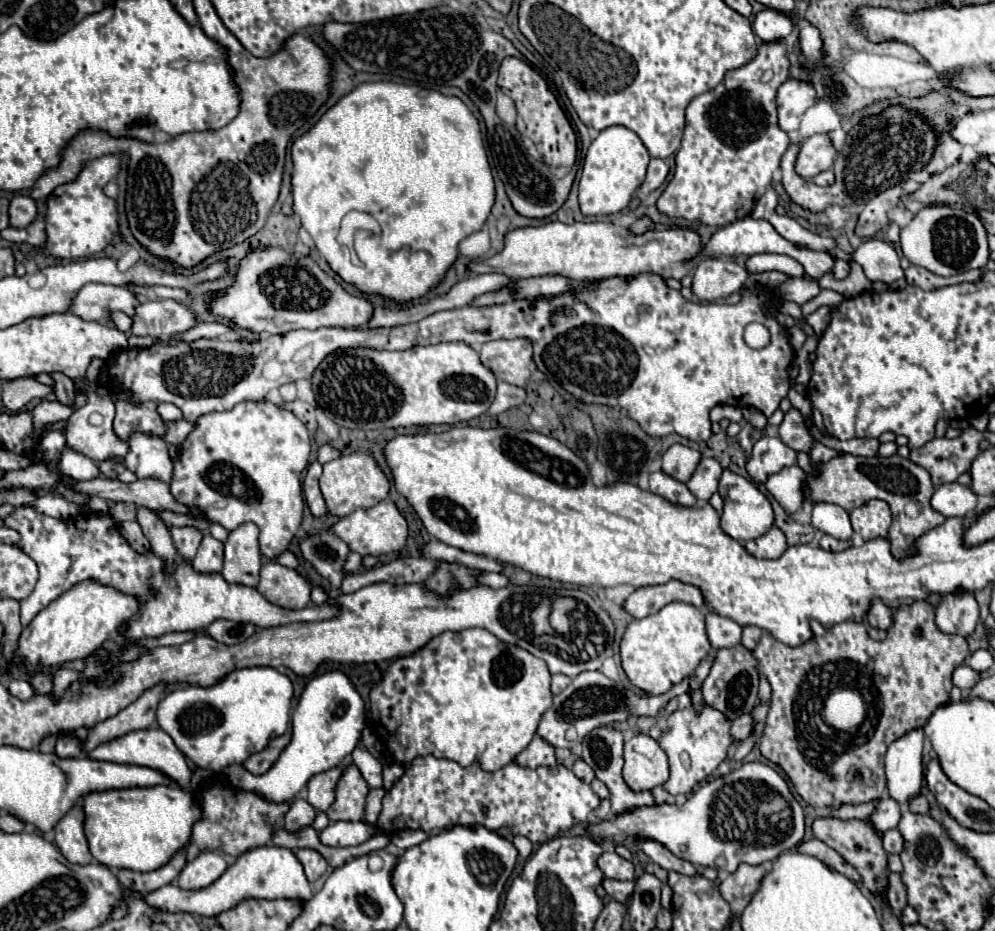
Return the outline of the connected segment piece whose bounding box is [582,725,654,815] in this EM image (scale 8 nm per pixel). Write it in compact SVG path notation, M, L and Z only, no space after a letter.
M602 725L602 727L596 727L592 733L588 733L582 741L582 759L594 769L596 777L608 787L610 791L610 801L612 801L612 815L618 815L626 809L632 809L632 807L642 807L642 805L652 805L654 803L654 797L652 793L634 793L626 783L624 783L624 777L622 777L622 765L624 765L624 757L622 757L622 749L624 749L624 735L614 729L612 725Z

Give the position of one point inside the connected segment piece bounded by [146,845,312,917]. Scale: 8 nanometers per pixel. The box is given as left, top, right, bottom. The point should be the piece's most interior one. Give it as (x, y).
(267, 872)

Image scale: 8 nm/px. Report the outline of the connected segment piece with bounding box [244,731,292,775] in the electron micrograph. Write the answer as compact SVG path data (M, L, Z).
M292 731L284 733L282 737L276 737L264 751L254 753L252 757L248 757L248 759L244 761L244 767L246 767L250 773L264 775L264 773L278 761L278 757L282 755L282 751L284 751L284 747L290 743L290 739L292 739Z

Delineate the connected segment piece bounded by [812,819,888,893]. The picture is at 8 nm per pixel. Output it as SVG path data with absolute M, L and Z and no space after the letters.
M816 819L812 825L814 837L824 841L826 845L830 845L832 849L836 849L850 865L856 867L856 871L862 877L862 885L870 891L876 893L876 881L880 881L880 889L886 891L886 877L888 877L888 869L886 869L886 859L888 855L884 853L882 847L882 839L880 835L874 833L874 829L862 819L852 819L852 821L840 821L840 819Z

